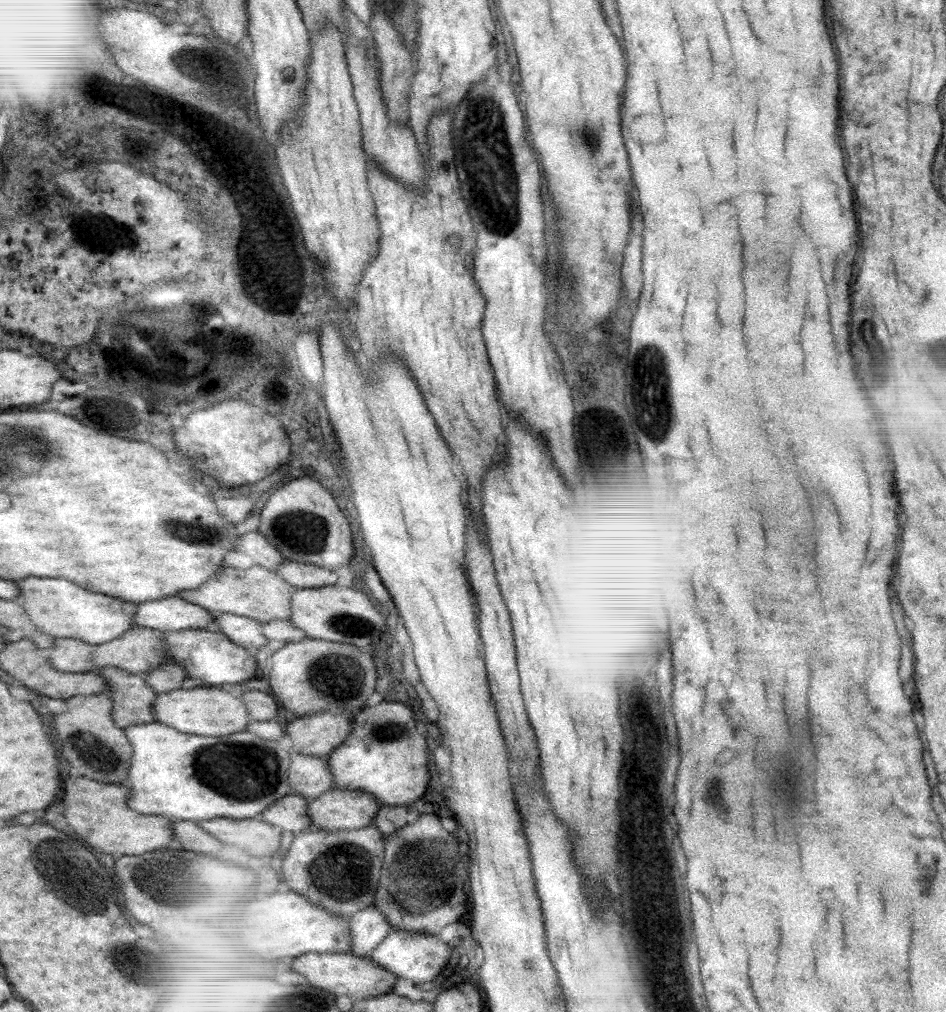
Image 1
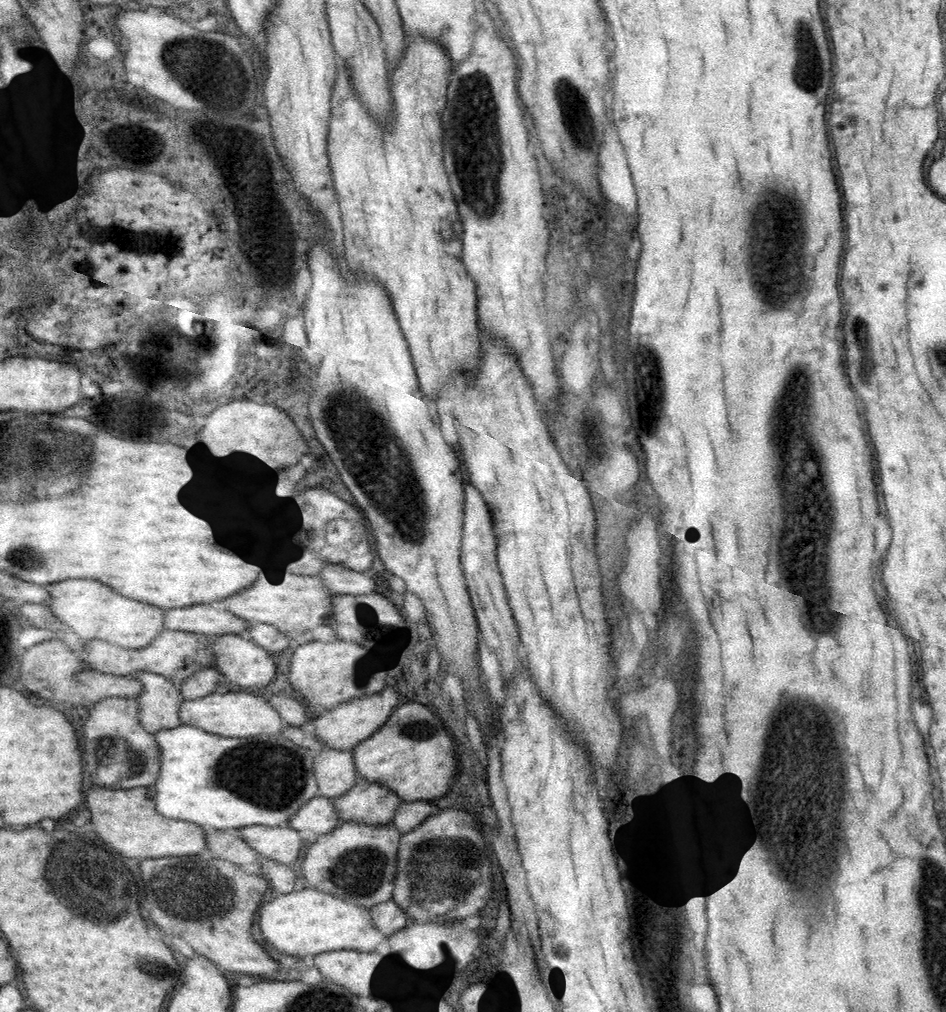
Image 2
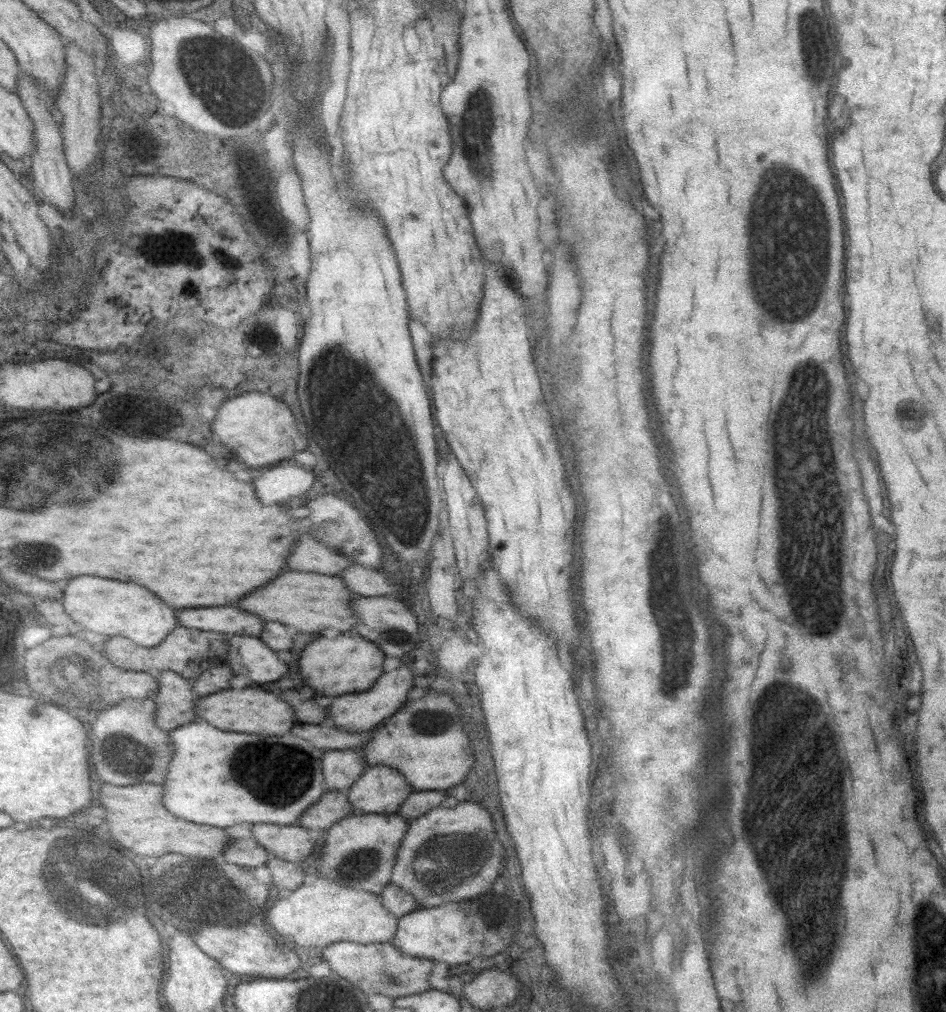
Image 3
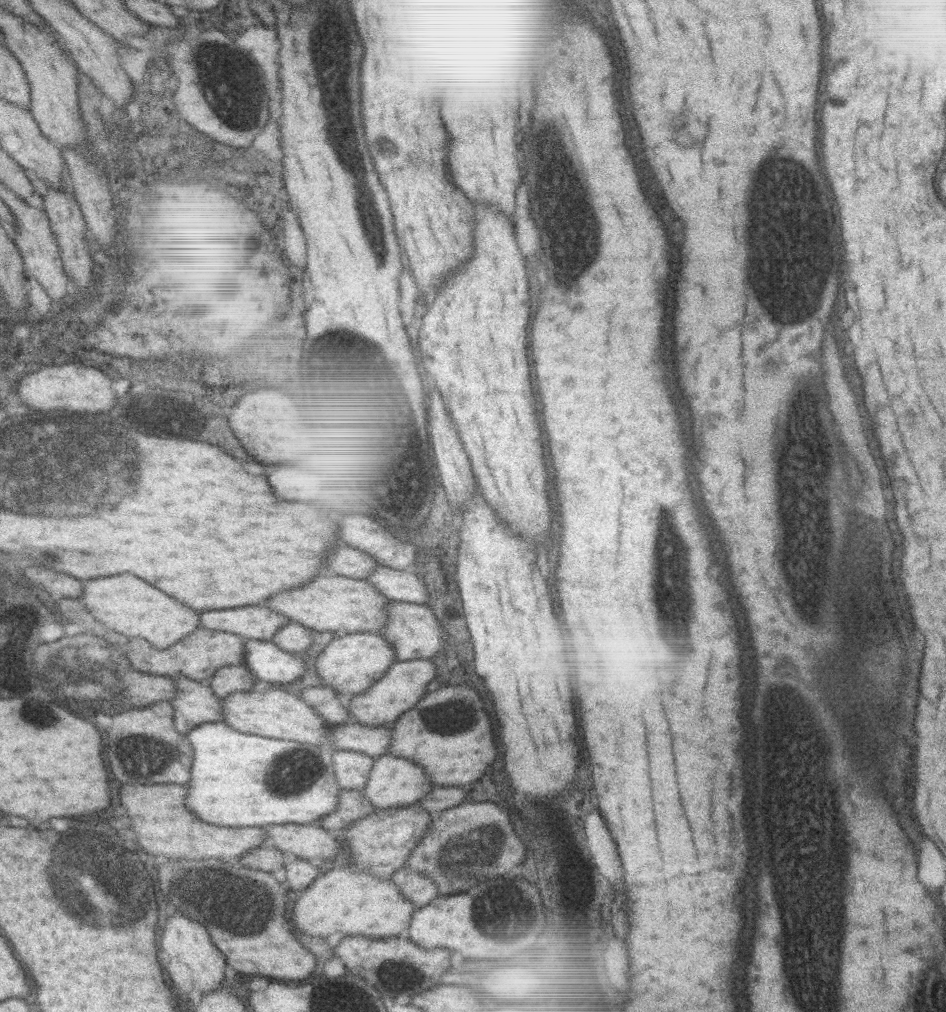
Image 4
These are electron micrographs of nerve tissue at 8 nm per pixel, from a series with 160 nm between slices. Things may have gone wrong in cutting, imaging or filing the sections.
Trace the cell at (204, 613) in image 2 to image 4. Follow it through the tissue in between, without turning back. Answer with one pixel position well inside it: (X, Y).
(258, 623)

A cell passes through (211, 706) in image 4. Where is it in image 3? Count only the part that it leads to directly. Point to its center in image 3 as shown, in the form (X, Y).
(174, 702)

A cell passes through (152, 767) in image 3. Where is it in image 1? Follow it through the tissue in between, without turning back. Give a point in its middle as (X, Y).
(84, 731)

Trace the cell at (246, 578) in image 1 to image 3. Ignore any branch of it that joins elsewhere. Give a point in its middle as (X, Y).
(305, 602)

